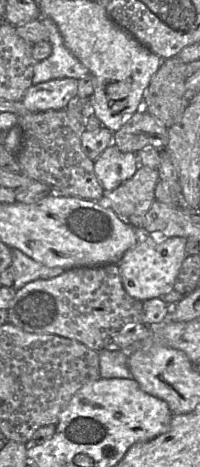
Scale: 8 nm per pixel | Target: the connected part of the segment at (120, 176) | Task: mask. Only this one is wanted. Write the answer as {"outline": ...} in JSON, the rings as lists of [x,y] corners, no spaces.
{"outline":[[[110,144],[94,160],[94,171],[105,193],[117,188],[130,179],[139,167],[139,160],[133,152],[122,152]]]}

